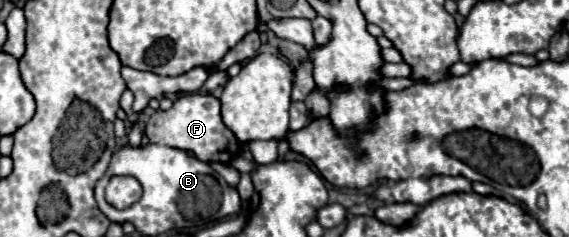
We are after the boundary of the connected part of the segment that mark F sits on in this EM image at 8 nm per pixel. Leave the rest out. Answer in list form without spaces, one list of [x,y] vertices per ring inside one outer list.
[[[188,93],[178,97],[168,111],[158,111],[152,117],[152,121],[146,125],[146,135],[152,143],[192,151],[200,161],[206,161],[206,163],[212,163],[212,161],[230,163],[234,157],[240,155],[240,141],[222,123],[220,101],[212,95]]]

